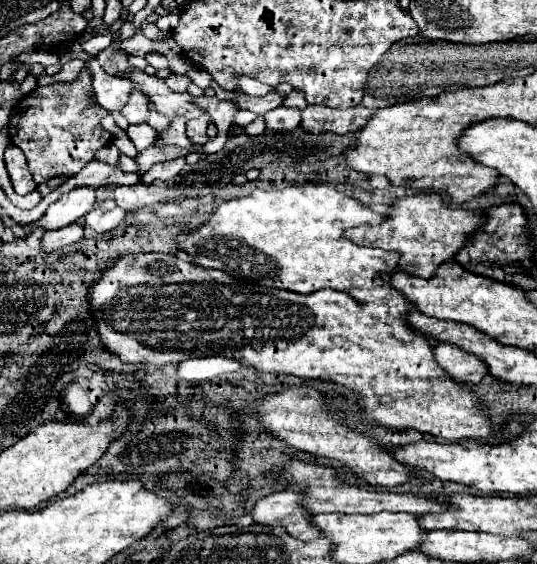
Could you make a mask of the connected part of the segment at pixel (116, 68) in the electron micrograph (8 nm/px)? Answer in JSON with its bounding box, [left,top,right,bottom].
[96,42,130,74]

